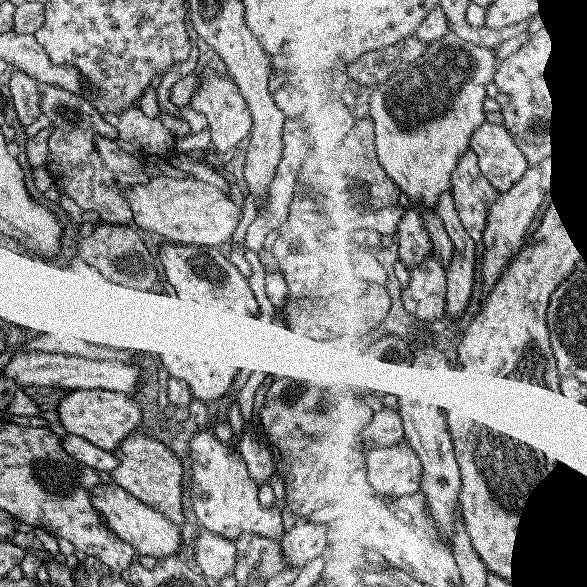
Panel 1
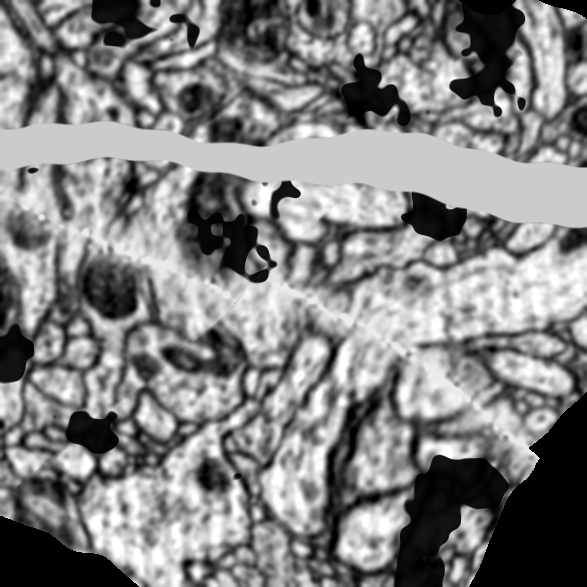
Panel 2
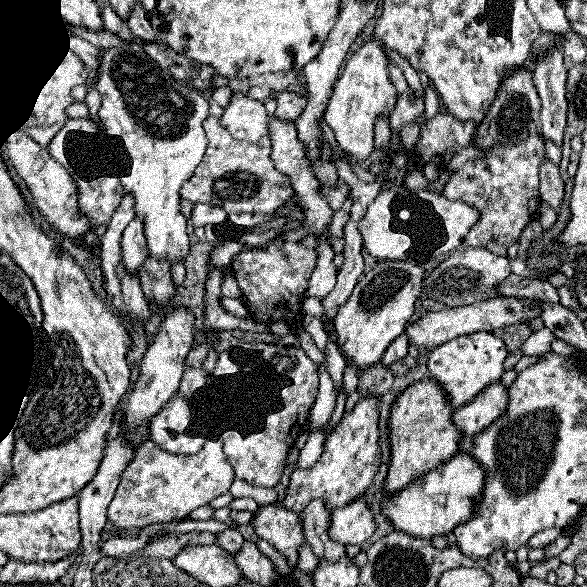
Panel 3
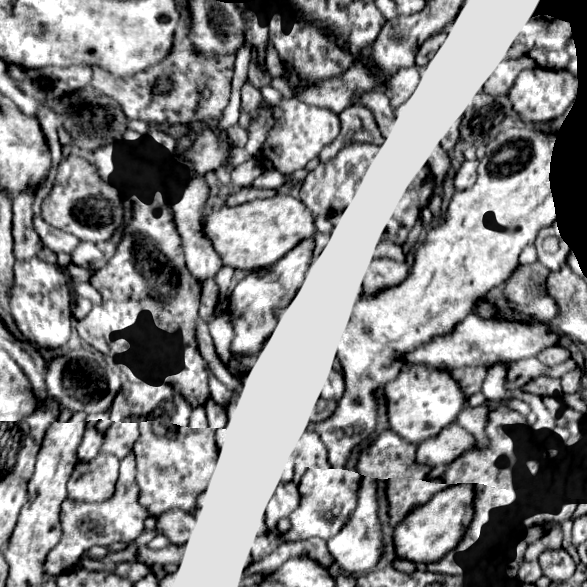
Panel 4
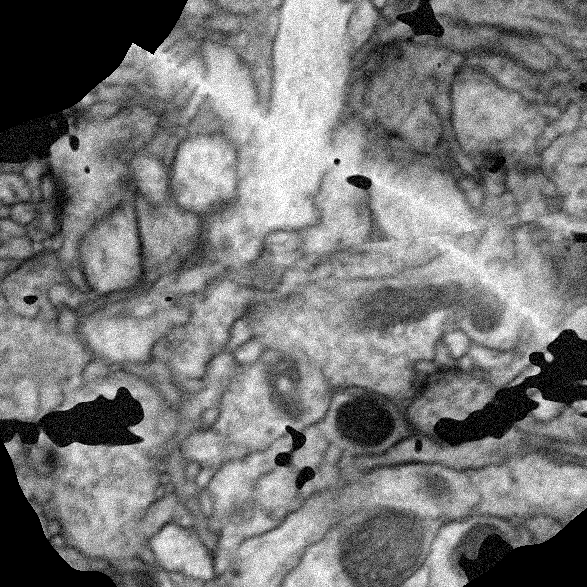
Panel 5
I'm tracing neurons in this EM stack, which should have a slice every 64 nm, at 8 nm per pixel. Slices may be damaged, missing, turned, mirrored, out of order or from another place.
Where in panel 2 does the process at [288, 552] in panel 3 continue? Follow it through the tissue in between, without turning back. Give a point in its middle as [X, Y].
[153, 420]

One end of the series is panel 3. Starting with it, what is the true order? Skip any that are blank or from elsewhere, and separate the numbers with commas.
3, 1, 4, 5, 2

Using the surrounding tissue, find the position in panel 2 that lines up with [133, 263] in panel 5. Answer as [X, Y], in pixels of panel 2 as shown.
[351, 512]

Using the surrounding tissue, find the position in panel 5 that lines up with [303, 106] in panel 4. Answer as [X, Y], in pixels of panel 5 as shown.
[504, 89]

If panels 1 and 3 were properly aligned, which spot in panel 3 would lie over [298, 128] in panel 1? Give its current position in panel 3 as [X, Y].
[282, 141]

